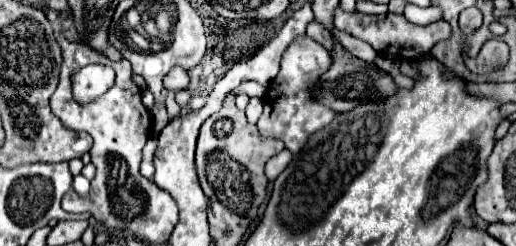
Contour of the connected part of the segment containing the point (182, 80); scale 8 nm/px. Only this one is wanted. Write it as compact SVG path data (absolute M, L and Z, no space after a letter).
M173 68L165 78L163 78L163 86L171 92L179 92L185 90L189 86L189 74L183 68Z

